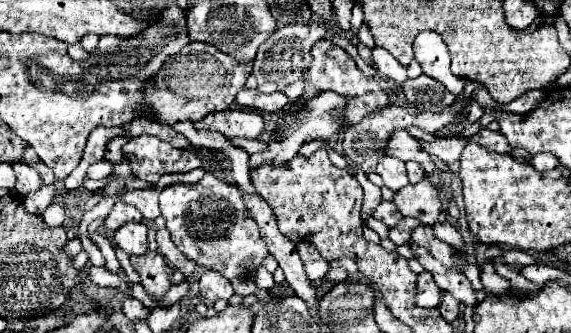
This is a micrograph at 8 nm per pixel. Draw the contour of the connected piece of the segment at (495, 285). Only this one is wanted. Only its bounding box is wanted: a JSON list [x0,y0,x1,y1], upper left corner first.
[481,262,509,294]

